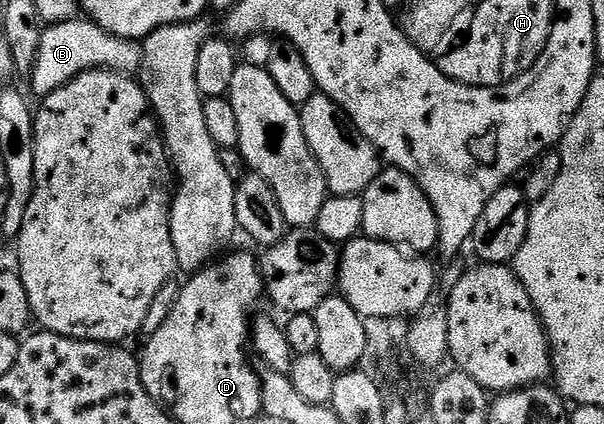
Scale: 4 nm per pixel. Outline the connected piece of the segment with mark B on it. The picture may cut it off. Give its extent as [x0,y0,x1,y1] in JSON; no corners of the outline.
[30,17,143,99]

